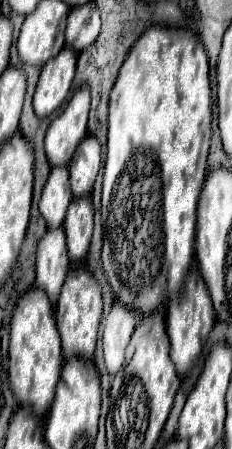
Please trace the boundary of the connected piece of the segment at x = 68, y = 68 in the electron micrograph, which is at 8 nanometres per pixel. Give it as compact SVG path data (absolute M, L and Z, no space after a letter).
M63 48L59 56L47 60L43 66L33 98L33 108L39 118L49 116L65 102L75 74L75 62L77 54L71 48Z

